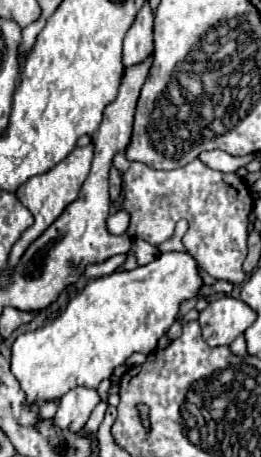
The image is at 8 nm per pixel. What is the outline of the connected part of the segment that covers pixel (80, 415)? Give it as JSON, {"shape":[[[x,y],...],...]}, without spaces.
{"shape":[[[73,388],[69,390],[61,400],[57,414],[53,416],[53,424],[59,430],[71,430],[71,432],[81,432],[87,418],[91,416],[91,410],[99,404],[99,394],[97,390],[91,388]]]}

